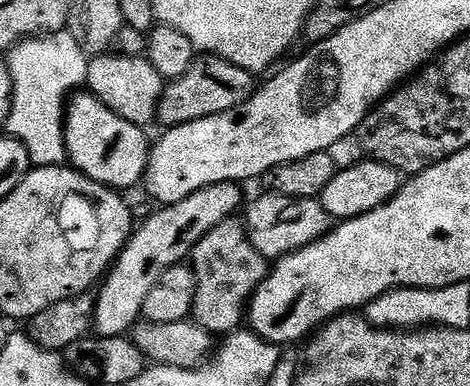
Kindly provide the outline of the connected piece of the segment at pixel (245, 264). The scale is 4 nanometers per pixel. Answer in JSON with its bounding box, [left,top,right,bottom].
[189,217,269,336]

